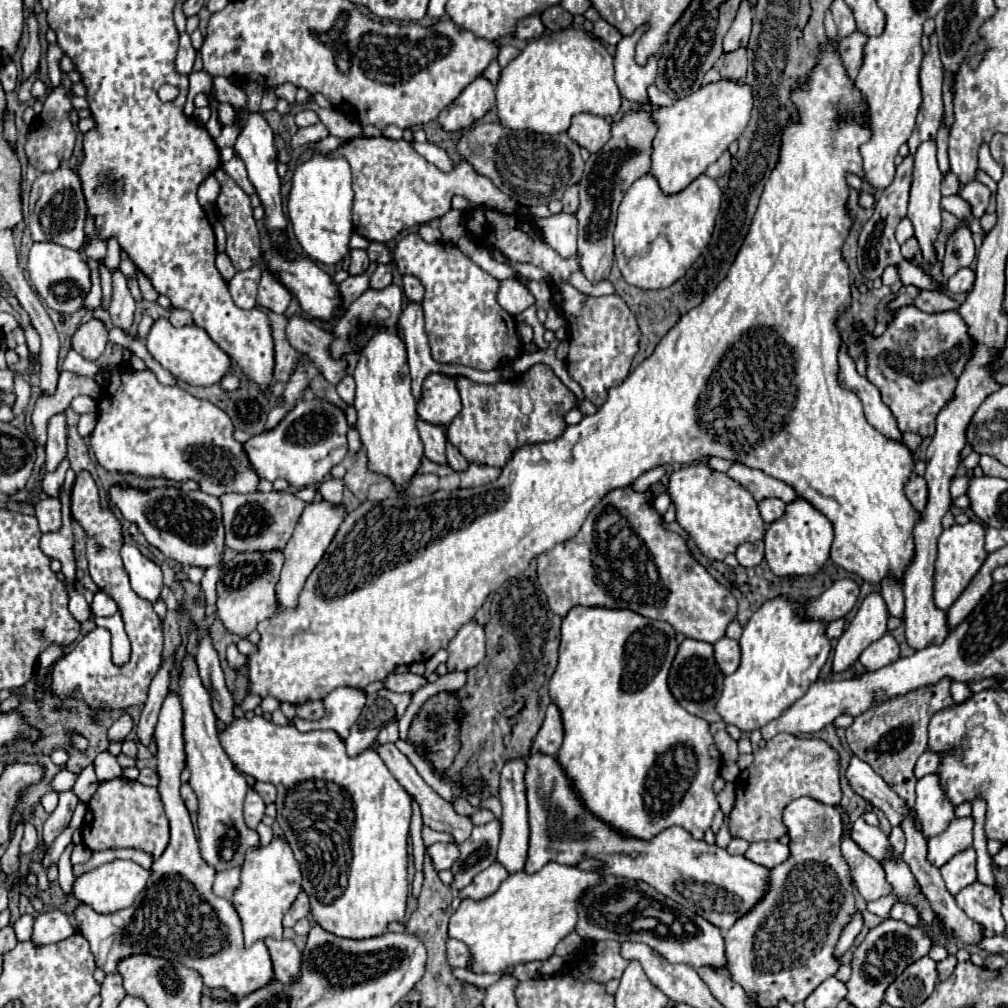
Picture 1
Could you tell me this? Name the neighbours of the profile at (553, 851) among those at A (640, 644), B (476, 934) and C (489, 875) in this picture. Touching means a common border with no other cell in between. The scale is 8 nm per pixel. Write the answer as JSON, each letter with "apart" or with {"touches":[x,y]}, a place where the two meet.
{"A":{"touches":[610,824]},"B":{"touches":[545,865]},"C":"apart"}

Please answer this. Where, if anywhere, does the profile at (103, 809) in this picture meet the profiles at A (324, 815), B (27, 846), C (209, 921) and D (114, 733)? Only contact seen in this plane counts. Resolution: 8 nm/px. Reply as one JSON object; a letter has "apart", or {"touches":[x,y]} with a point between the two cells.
{"A":"apart","B":"apart","C":{"touches":[167,820]},"D":"apart"}

